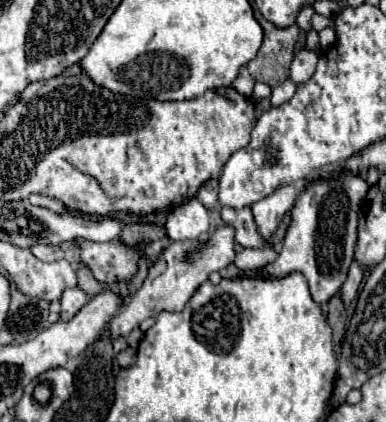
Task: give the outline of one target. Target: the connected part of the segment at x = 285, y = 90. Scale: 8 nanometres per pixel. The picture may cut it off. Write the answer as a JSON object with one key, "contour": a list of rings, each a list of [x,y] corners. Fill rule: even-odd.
{"contour":[[[287,79],[285,83],[281,83],[281,85],[277,85],[275,89],[273,89],[273,93],[271,93],[271,105],[273,107],[279,107],[281,103],[287,103],[293,95],[295,95],[295,85]]]}

